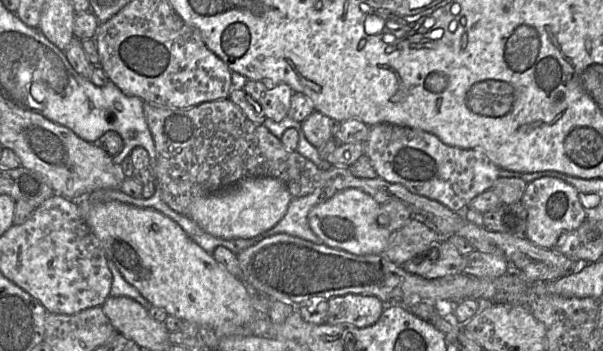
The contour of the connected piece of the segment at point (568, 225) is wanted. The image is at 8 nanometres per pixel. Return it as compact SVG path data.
M542 176L530 181L524 191L521 203L527 211L525 237L546 249L554 248L561 234L577 229L586 220L577 190L564 180L554 177Z

